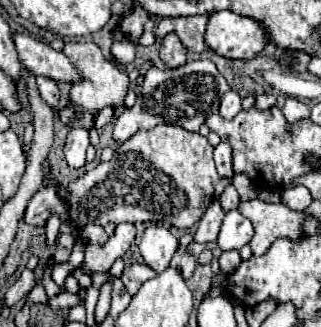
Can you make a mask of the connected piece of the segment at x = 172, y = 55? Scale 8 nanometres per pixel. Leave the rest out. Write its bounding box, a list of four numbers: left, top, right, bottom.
[160,33,186,69]

